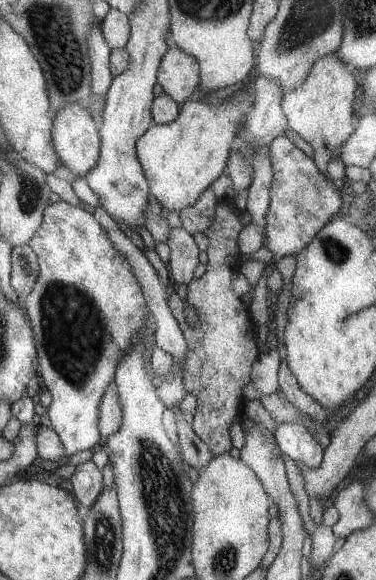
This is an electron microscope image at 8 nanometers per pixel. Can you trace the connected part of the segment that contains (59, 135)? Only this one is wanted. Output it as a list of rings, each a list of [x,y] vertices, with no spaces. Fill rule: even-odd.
[[[80,102],[68,105],[58,111],[56,115],[52,115],[50,136],[54,153],[58,157],[59,165],[63,165],[76,178],[84,178],[97,163],[99,157],[97,129],[98,127],[90,119]]]

